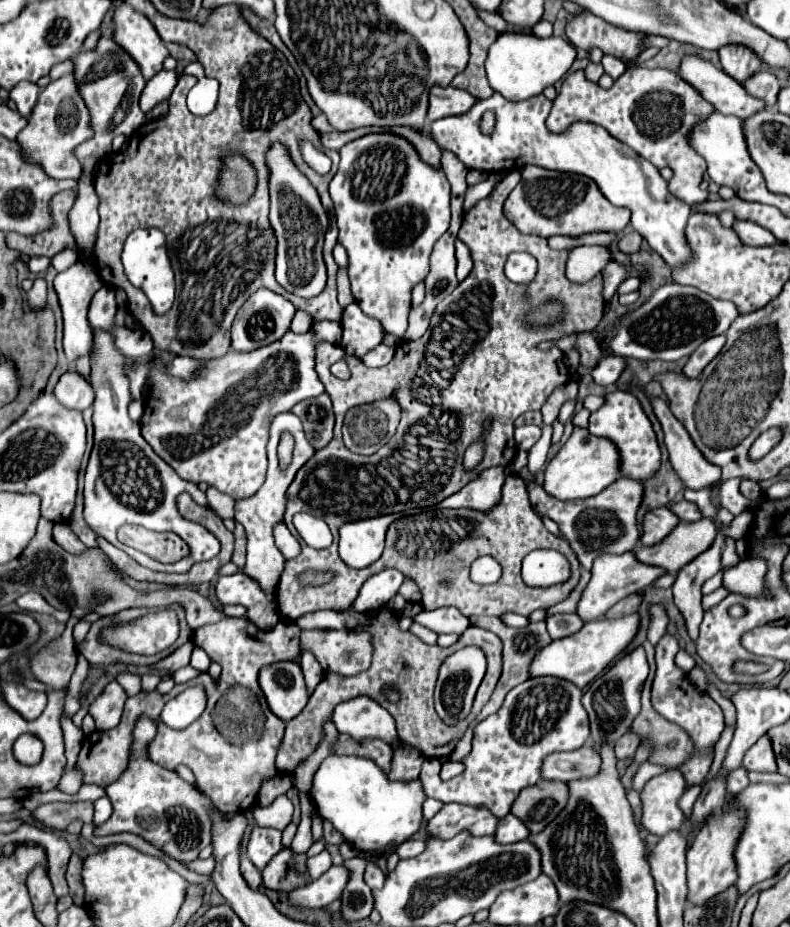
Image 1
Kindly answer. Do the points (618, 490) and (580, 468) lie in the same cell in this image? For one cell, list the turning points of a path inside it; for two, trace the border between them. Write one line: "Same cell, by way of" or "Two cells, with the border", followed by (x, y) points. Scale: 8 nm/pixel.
Two cells, with the border (542, 486), (552, 498), (570, 501), (593, 497), (593, 495), (599, 494), (605, 487), (608, 487), (613, 481), (620, 478)

